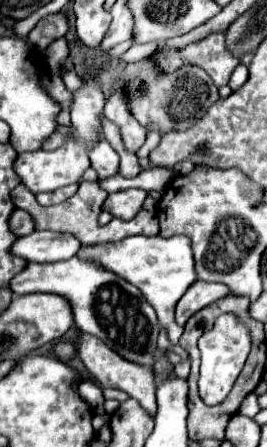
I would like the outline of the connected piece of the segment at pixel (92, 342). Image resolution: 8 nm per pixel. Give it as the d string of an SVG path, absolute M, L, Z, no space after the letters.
M83 332L77 334L77 344L79 344L77 346L77 354L79 354L81 362L85 364L87 372L99 382L101 388L119 388L119 390L125 390L131 398L139 400L145 410L155 414L155 410L157 410L157 404L155 404L155 378L153 378L153 372L151 372L149 366L141 366L137 362L129 362L127 358L121 358L105 342L101 342L95 336L83 334Z

